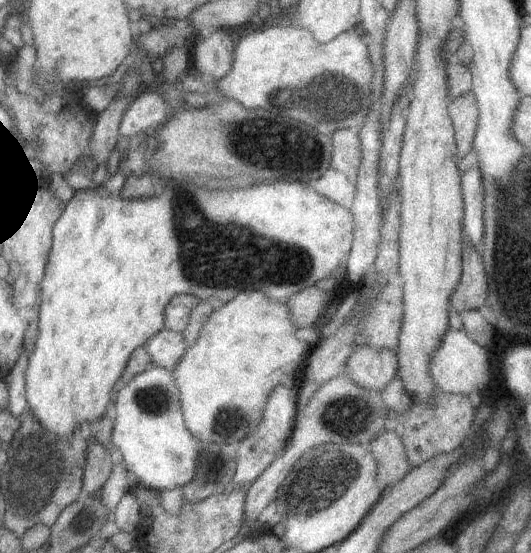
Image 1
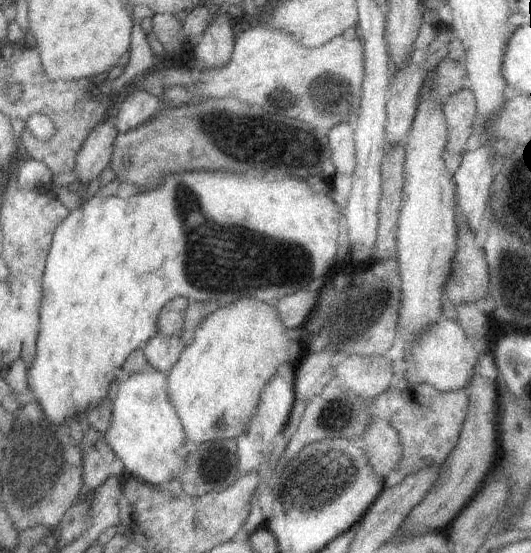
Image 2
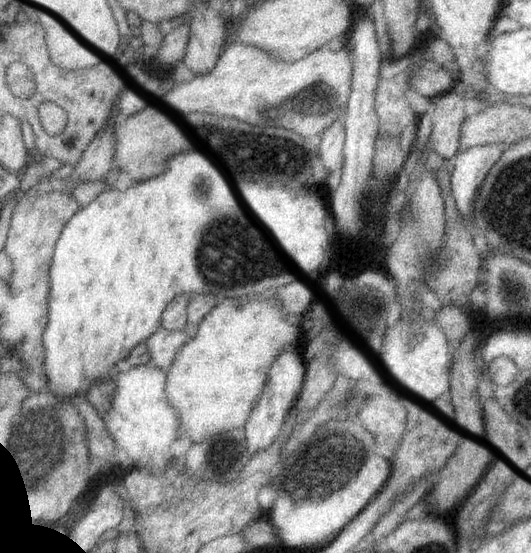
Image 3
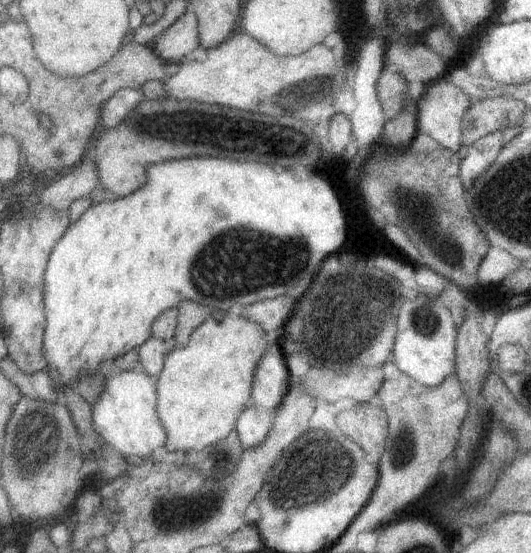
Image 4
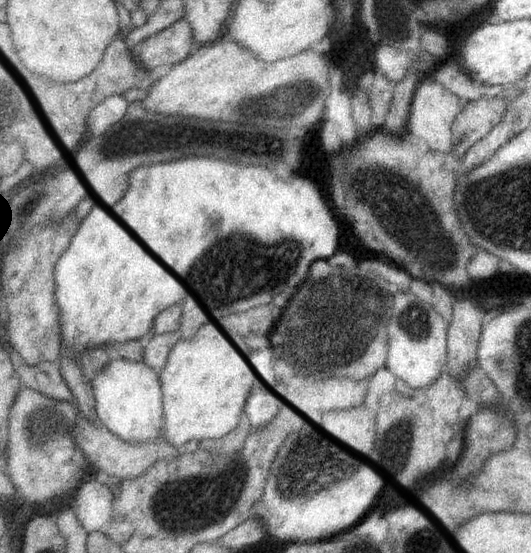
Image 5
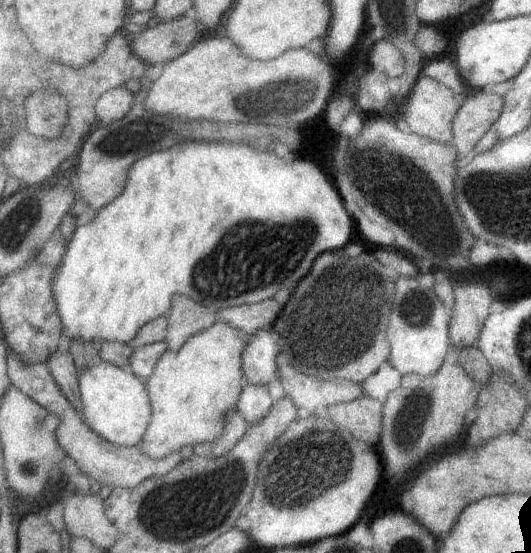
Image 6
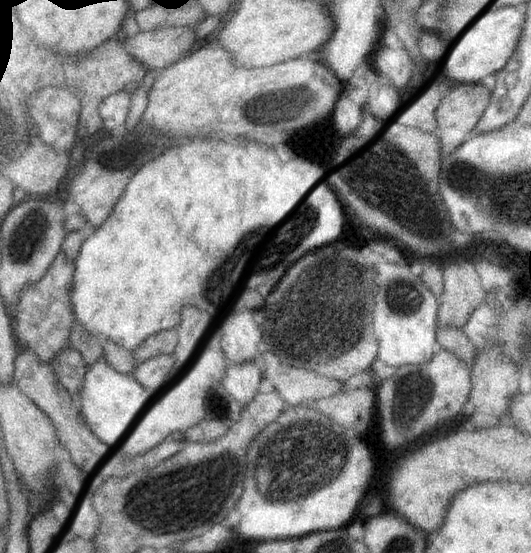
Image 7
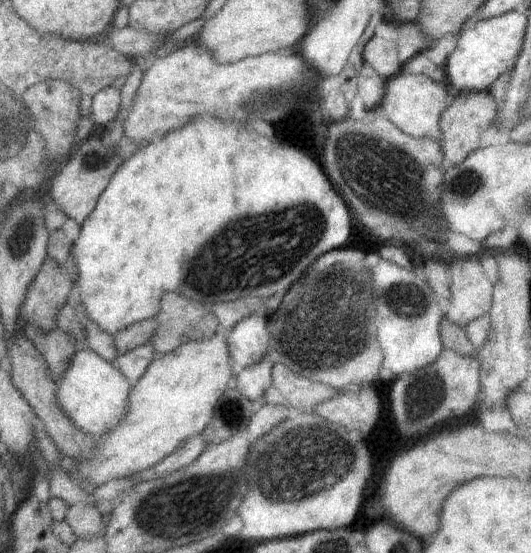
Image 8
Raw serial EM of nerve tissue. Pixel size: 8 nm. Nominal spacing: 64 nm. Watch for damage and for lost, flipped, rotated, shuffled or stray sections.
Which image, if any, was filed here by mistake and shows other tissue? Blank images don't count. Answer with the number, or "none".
none

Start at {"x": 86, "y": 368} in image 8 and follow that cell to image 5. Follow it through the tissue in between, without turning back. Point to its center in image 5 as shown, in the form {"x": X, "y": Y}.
{"x": 129, "y": 404}

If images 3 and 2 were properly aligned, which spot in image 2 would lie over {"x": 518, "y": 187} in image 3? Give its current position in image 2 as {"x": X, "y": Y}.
{"x": 523, "y": 182}

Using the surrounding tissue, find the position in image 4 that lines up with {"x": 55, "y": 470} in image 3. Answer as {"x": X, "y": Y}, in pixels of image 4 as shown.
{"x": 51, "y": 475}

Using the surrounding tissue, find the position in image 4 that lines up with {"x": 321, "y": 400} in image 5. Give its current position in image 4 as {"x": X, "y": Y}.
{"x": 328, "y": 394}

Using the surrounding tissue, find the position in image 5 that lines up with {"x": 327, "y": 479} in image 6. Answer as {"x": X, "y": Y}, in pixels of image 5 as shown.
{"x": 338, "y": 468}

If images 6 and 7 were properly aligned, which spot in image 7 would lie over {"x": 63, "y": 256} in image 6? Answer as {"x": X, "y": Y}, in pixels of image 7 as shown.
{"x": 72, "y": 264}

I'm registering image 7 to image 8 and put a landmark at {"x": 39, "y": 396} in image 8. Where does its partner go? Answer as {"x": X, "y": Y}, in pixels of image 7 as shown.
{"x": 48, "y": 403}

